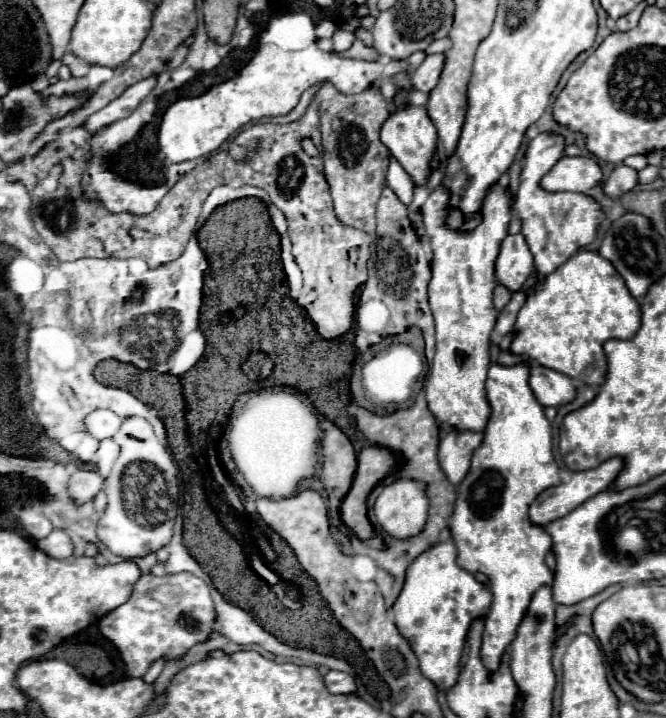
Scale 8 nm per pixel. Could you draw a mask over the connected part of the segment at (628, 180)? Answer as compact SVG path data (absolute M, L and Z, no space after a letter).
M620 163L620 165L614 167L612 175L604 183L604 193L610 195L610 197L620 197L626 191L634 189L636 185L638 185L638 173L636 173L636 169L628 169L628 165Z

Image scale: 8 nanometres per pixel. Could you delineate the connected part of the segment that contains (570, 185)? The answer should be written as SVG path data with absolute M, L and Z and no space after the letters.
M562 157L542 179L546 191L588 191L602 181L602 169L590 157Z

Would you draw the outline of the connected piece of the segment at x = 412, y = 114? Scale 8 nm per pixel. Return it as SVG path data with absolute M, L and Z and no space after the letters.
M406 107L400 113L392 113L386 123L382 125L380 131L380 139L382 143L390 149L390 153L398 159L398 163L404 167L404 171L410 175L412 183L416 187L426 187L428 179L430 179L430 171L432 171L432 161L436 157L436 127L430 121L428 113L424 107Z

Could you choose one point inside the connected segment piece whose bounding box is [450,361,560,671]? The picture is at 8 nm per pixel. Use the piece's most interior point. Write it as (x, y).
(493, 534)

